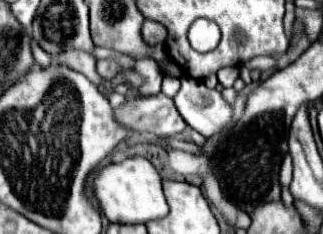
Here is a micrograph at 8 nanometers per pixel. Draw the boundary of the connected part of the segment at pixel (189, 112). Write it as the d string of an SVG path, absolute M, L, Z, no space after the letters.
M181 76L181 88L173 100L181 118L205 138L231 122L231 106L221 94L191 76Z

